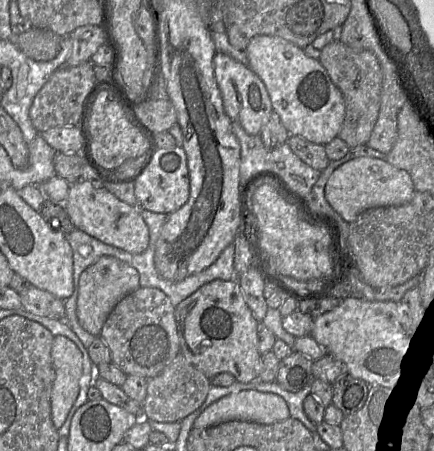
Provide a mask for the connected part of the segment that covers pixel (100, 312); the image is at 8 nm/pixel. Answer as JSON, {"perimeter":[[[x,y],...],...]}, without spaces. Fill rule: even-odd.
{"perimeter":[[[102,256],[79,279],[76,314],[81,327],[99,337],[114,307],[128,294],[140,288],[139,273],[129,264],[112,256]]]}

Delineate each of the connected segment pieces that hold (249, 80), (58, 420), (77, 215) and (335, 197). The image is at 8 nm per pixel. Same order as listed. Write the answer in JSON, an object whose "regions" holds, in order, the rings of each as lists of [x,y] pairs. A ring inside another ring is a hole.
{"regions":[[[[215,53],[213,66],[225,113],[231,121],[238,122],[248,134],[258,135],[273,112],[264,83],[248,65],[244,65],[224,53]]],[[[55,336],[51,350],[55,380],[51,392],[51,419],[60,429],[80,391],[83,356],[79,348],[65,336]]],[[[79,180],[70,185],[64,208],[74,227],[97,240],[130,254],[143,253],[149,246],[149,230],[138,206],[131,206],[104,188],[94,188],[90,182]]],[[[358,157],[337,167],[325,185],[325,198],[347,223],[352,223],[364,211],[372,208],[401,206],[411,201],[416,190],[410,175],[386,160]]]]}

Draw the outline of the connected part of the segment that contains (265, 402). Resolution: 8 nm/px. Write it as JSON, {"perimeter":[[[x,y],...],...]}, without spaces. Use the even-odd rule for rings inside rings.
{"perimeter":[[[243,390],[209,405],[194,421],[194,428],[215,426],[229,421],[273,424],[290,417],[286,401],[273,393]]]}

